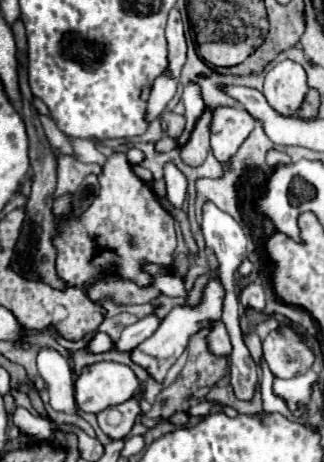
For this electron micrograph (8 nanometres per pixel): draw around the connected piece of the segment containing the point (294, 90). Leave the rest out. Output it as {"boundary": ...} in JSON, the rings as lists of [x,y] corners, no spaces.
{"boundary":[[[294,61],[278,63],[266,73],[262,93],[278,113],[294,115],[300,111],[308,93],[306,71]]]}

